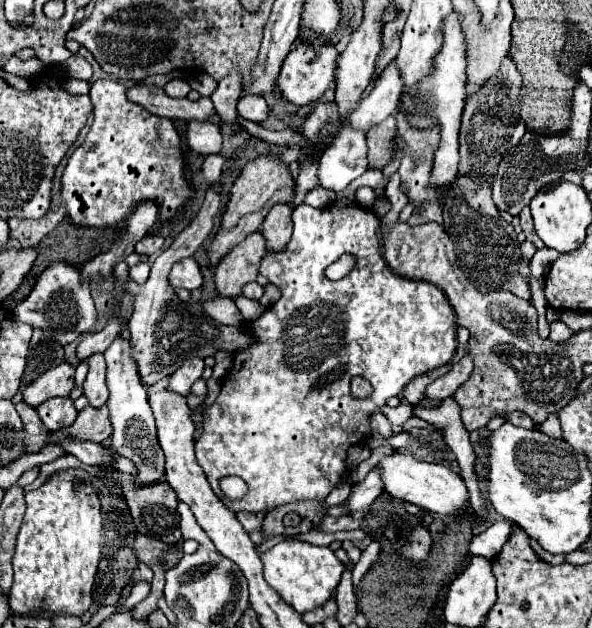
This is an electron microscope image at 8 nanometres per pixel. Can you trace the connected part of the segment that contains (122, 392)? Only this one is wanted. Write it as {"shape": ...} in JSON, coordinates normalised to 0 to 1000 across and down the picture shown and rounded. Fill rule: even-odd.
{"shape":[[[198,537],[174,565],[181,575],[181,613],[188,623],[184,639],[181,639],[184,667],[188,667],[188,680],[191,680],[188,715],[198,725],[215,728],[228,737],[228,744],[231,744],[228,772],[231,775],[269,769],[272,760],[279,756],[279,725],[272,721],[272,712],[265,702],[265,680],[262,680],[258,658],[255,658],[255,648],[248,639],[248,616],[238,613],[231,581],[221,568],[221,549],[218,549],[218,543]]]}

